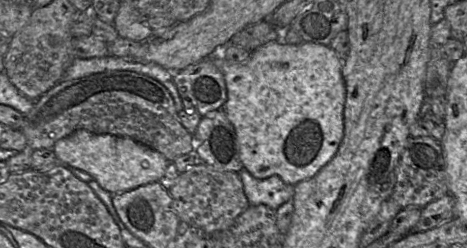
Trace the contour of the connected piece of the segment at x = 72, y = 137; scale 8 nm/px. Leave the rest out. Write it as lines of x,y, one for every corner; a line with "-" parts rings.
77,130
60,139
53,147
53,152
59,163
85,171
111,194
123,193
158,182
170,163
160,152
129,137
95,134
87,130

